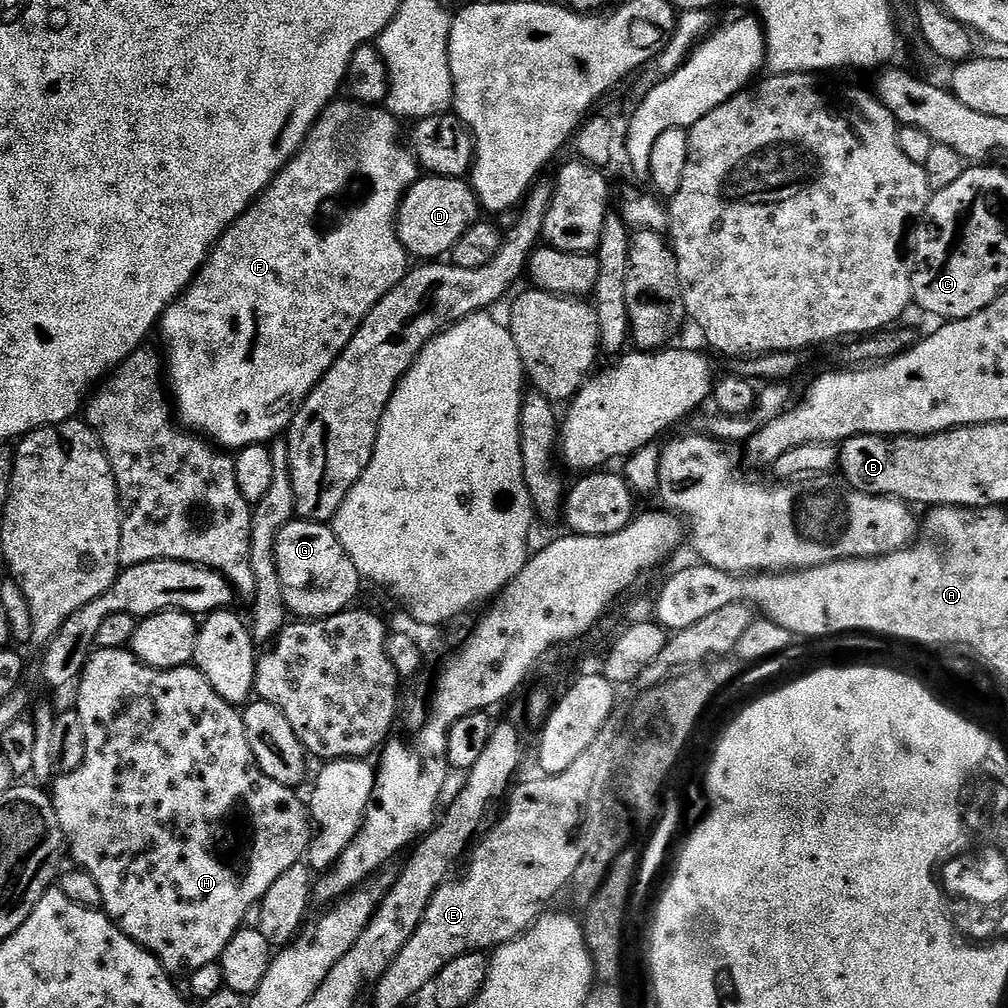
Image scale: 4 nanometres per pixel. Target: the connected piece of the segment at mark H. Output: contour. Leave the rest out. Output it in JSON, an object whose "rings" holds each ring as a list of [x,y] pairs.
{"rings":[[[96,650],[84,663],[84,671],[78,677],[77,686],[74,706],[82,726],[86,726],[86,758],[78,770],[55,777],[50,788],[52,805],[56,808],[60,829],[64,831],[67,851],[72,851],[76,859],[73,861],[88,872],[94,882],[98,882],[98,890],[102,890],[104,915],[111,918],[131,940],[138,942],[147,952],[155,954],[169,974],[191,974],[202,966],[217,963],[222,950],[226,950],[226,942],[230,942],[230,938],[234,938],[234,934],[242,927],[250,906],[260,903],[266,890],[270,890],[270,885],[283,872],[290,870],[290,866],[305,859],[308,841],[314,832],[305,801],[303,804],[293,789],[274,782],[274,778],[266,778],[266,774],[262,774],[262,770],[256,767],[250,742],[246,742],[246,726],[241,709],[226,703],[195,666],[148,668],[140,663],[131,650]]]}

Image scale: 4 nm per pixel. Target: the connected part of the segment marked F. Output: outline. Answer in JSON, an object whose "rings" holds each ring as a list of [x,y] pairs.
{"rings":[[[340,98],[329,104],[316,119],[316,125],[293,160],[273,178],[270,187],[244,211],[243,216],[225,230],[191,286],[160,317],[158,336],[160,332],[164,339],[162,356],[166,361],[166,384],[174,397],[175,415],[185,429],[207,438],[224,450],[268,444],[283,437],[288,431],[288,425],[296,417],[296,411],[318,386],[330,366],[334,366],[342,350],[346,350],[350,338],[354,338],[370,310],[374,310],[374,306],[378,306],[378,302],[382,302],[382,298],[386,298],[386,294],[390,294],[390,290],[394,290],[394,286],[398,286],[398,282],[402,282],[404,275],[410,271],[408,251],[396,236],[396,212],[400,208],[400,199],[410,185],[420,179],[422,169],[402,143],[400,127],[401,121],[384,106],[358,104],[351,98]]]}

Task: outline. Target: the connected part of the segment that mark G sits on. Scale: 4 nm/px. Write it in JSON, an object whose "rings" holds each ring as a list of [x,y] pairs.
{"rings":[[[297,518],[282,526],[276,543],[276,561],[284,605],[293,617],[325,620],[353,607],[352,599],[362,585],[362,577],[354,562],[350,562],[350,554],[346,554],[342,542],[338,542],[336,531],[328,524]]]}

